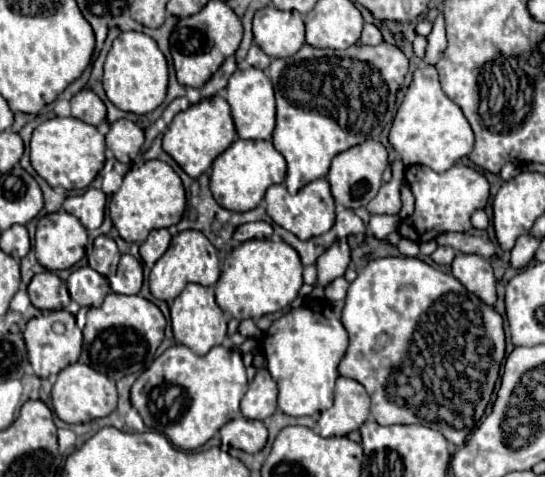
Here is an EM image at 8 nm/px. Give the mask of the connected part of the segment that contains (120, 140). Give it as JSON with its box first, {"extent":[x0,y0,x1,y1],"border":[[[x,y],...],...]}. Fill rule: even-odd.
{"extent":[107,119,143,163],"border":[[[119,119],[111,123],[111,129],[107,133],[107,147],[121,163],[131,163],[137,157],[143,141],[143,129],[129,119]]]}

